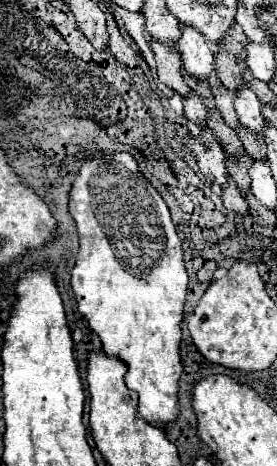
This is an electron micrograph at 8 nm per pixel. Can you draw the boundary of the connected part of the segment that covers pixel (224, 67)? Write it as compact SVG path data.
M235 22L235 26L217 44L215 72L217 72L219 80L223 82L223 86L229 92L237 92L237 90L241 90L245 86L243 72L247 70L244 48L246 43L246 36L241 27Z

